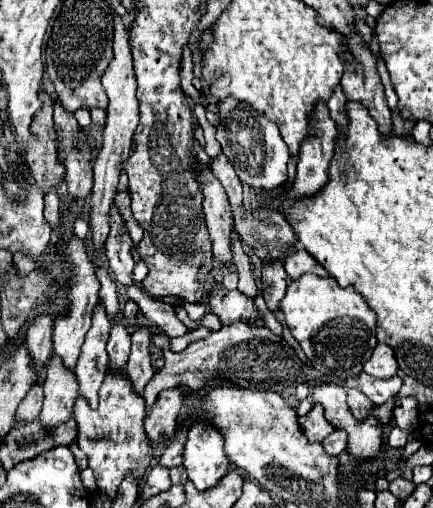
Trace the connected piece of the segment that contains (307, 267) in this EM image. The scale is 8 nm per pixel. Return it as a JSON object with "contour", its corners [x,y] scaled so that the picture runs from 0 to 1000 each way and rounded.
{"contour":[[[691,490],[691,494],[672,498],[654,514],[654,522],[658,522],[658,533],[663,533],[667,549],[691,549],[691,541],[700,541],[700,537],[727,537],[727,541],[741,541],[741,545],[760,541],[704,490]]]}

